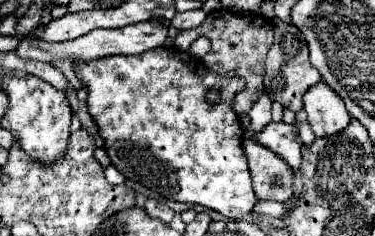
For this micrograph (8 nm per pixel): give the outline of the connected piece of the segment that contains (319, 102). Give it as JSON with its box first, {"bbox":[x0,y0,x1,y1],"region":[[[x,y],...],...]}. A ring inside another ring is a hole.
{"bbox":[304,81,350,137],"region":[[[324,81],[312,85],[304,93],[304,111],[316,137],[328,137],[348,125],[350,115],[342,105],[342,99]]]}

